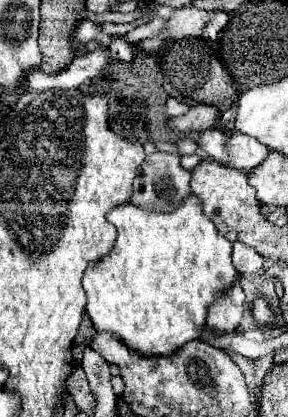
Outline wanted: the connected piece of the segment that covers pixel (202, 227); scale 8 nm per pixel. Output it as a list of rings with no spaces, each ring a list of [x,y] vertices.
[[[189,195],[183,199],[183,203],[177,205],[177,209],[171,209],[171,211],[155,211],[155,209],[143,209],[141,205],[133,205],[133,203],[127,203],[127,205],[117,205],[113,207],[109,213],[107,213],[107,221],[113,223],[117,227],[117,239],[115,239],[115,245],[111,249],[111,253],[107,257],[101,257],[99,261],[91,263],[87,267],[87,273],[83,277],[83,289],[87,293],[87,315],[91,317],[93,325],[97,331],[111,331],[115,333],[121,341],[127,341],[127,347],[131,349],[137,349],[145,355],[153,355],[153,353],[173,353],[177,351],[179,347],[183,347],[185,343],[197,339],[199,335],[199,329],[205,325],[205,317],[207,317],[207,307],[211,305],[211,301],[215,299],[215,295],[225,289],[229,283],[233,283],[237,279],[237,271],[231,263],[231,243],[215,229],[215,225],[211,223],[211,219],[203,213],[203,203],[195,197],[195,195]]]

